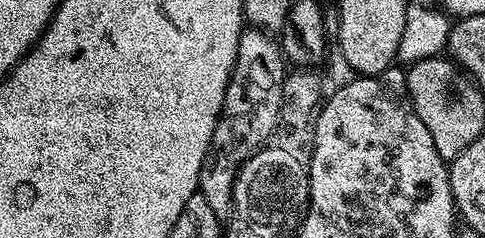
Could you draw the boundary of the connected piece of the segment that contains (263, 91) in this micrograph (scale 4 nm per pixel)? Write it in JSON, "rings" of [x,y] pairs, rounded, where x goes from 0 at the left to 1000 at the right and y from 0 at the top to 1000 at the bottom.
{"rings":[[[524,109],[503,113],[501,139],[489,176],[489,244],[476,298],[476,324],[464,378],[464,429],[452,483],[447,529],[439,546],[439,580],[431,597],[431,630],[423,647],[423,681],[414,681],[414,731],[406,803],[423,815],[423,836],[439,878],[439,899],[456,916],[474,912],[480,866],[480,782],[497,697],[522,643],[534,634],[561,584],[559,567],[579,521],[584,462],[584,328],[588,315],[588,239],[584,206],[571,181],[565,147],[553,143],[538,118]]]}

